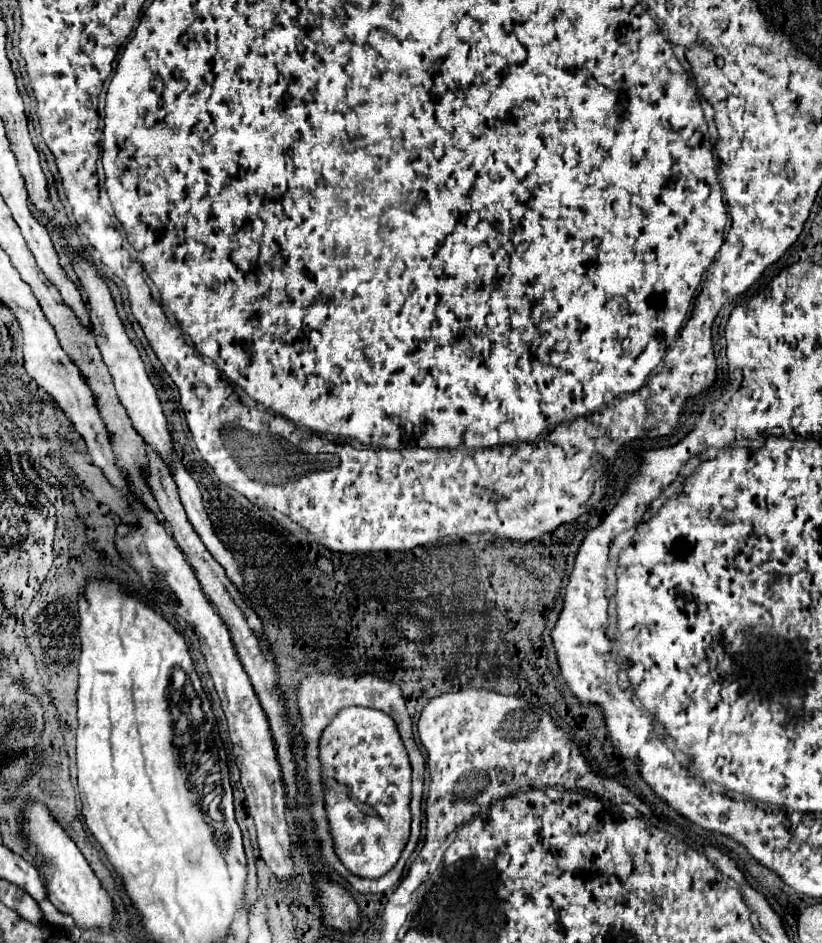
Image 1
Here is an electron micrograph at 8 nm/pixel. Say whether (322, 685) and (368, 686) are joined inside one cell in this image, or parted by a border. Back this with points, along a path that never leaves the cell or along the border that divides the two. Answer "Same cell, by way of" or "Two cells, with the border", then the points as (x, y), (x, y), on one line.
Same cell, by way of (334, 683)

